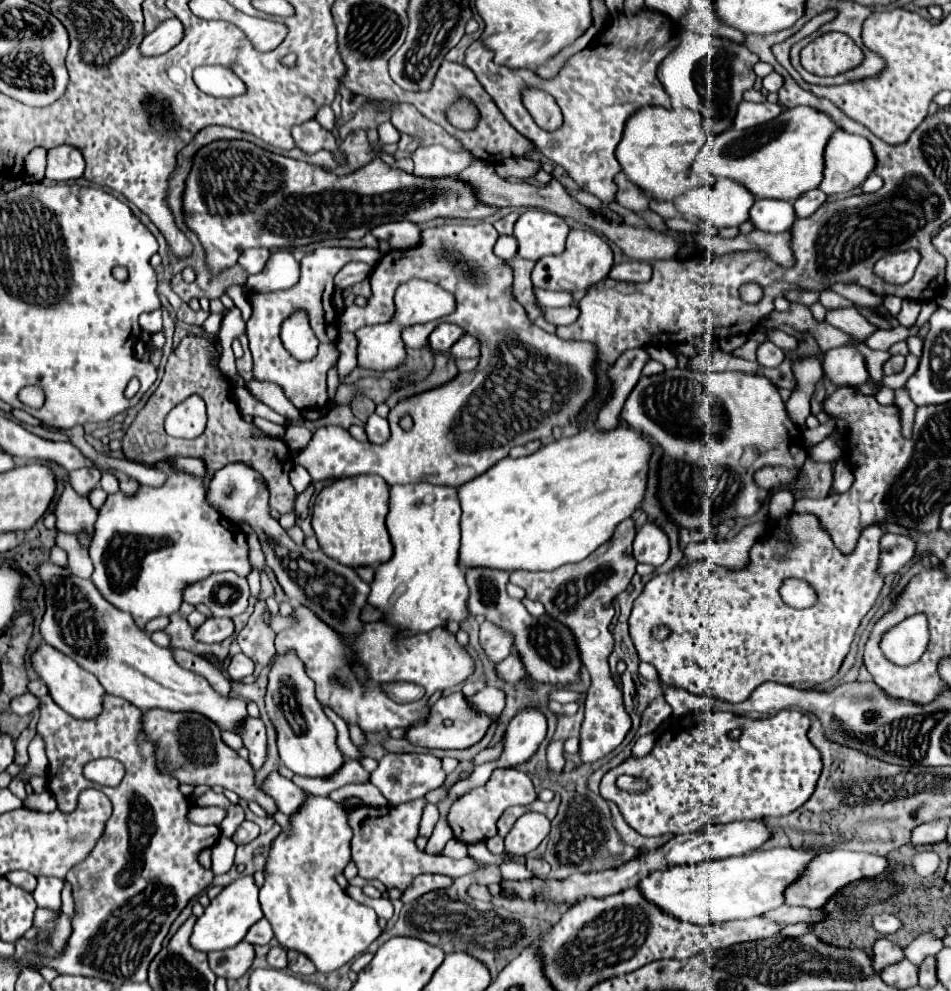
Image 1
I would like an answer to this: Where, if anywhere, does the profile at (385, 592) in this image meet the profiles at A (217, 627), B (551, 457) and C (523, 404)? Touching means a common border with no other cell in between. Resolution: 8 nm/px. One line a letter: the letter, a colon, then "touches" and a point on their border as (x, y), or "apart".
A: apart
B: touches (460, 529)
C: touches (425, 482)

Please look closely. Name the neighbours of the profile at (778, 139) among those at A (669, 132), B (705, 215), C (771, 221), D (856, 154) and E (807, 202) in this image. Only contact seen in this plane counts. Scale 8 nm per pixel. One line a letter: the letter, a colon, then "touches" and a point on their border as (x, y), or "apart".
A: touches (702, 175)
B: touches (744, 187)
C: touches (775, 199)
D: touches (823, 157)
E: touches (804, 192)

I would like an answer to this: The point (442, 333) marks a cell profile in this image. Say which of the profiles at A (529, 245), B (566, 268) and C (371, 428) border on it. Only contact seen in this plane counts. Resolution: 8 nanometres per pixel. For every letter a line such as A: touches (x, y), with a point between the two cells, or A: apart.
A: apart
B: apart
C: apart

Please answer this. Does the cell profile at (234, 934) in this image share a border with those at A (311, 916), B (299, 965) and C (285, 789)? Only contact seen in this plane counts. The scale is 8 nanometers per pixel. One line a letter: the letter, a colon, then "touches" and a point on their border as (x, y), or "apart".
A: touches (260, 903)
B: apart
C: apart

